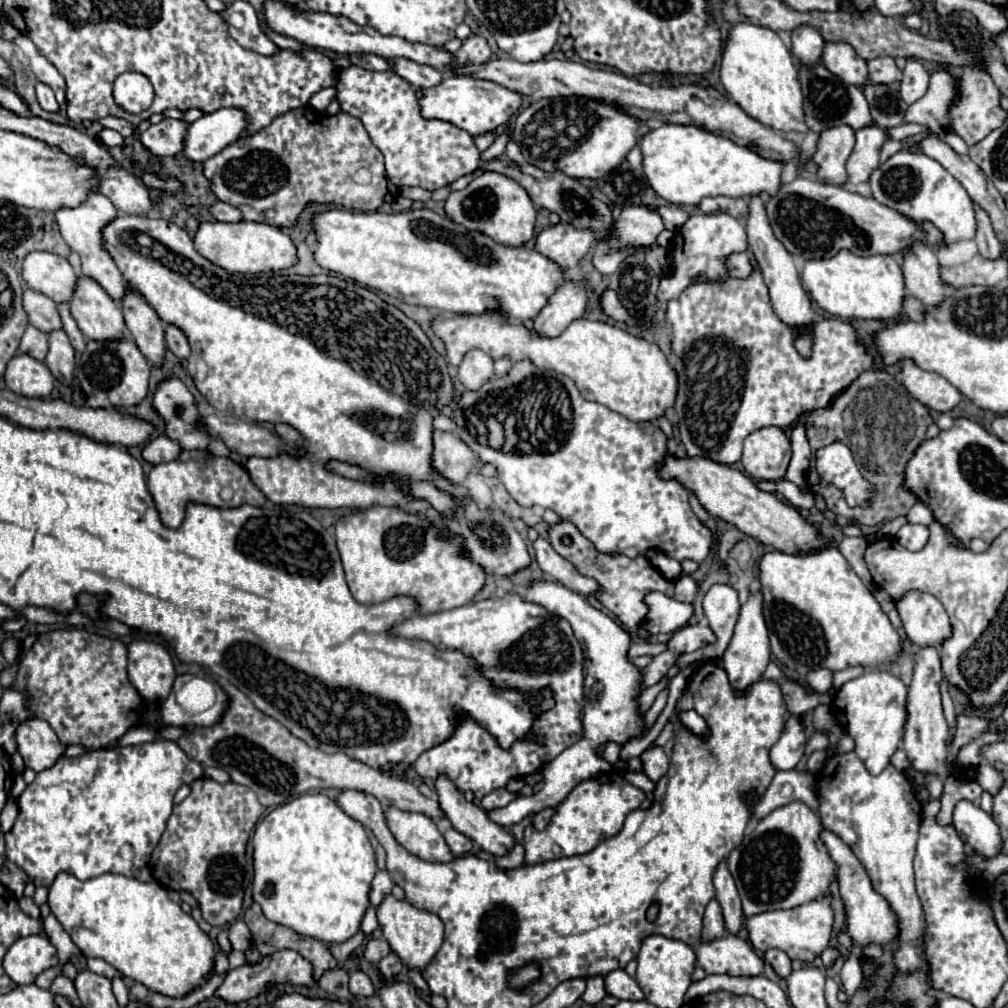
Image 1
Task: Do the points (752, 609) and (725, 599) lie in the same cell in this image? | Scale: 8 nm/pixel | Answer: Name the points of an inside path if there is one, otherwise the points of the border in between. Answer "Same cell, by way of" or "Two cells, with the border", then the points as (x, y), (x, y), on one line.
Two cells, with the border (720, 662), (724, 651), (726, 651), (732, 640), (742, 601)

